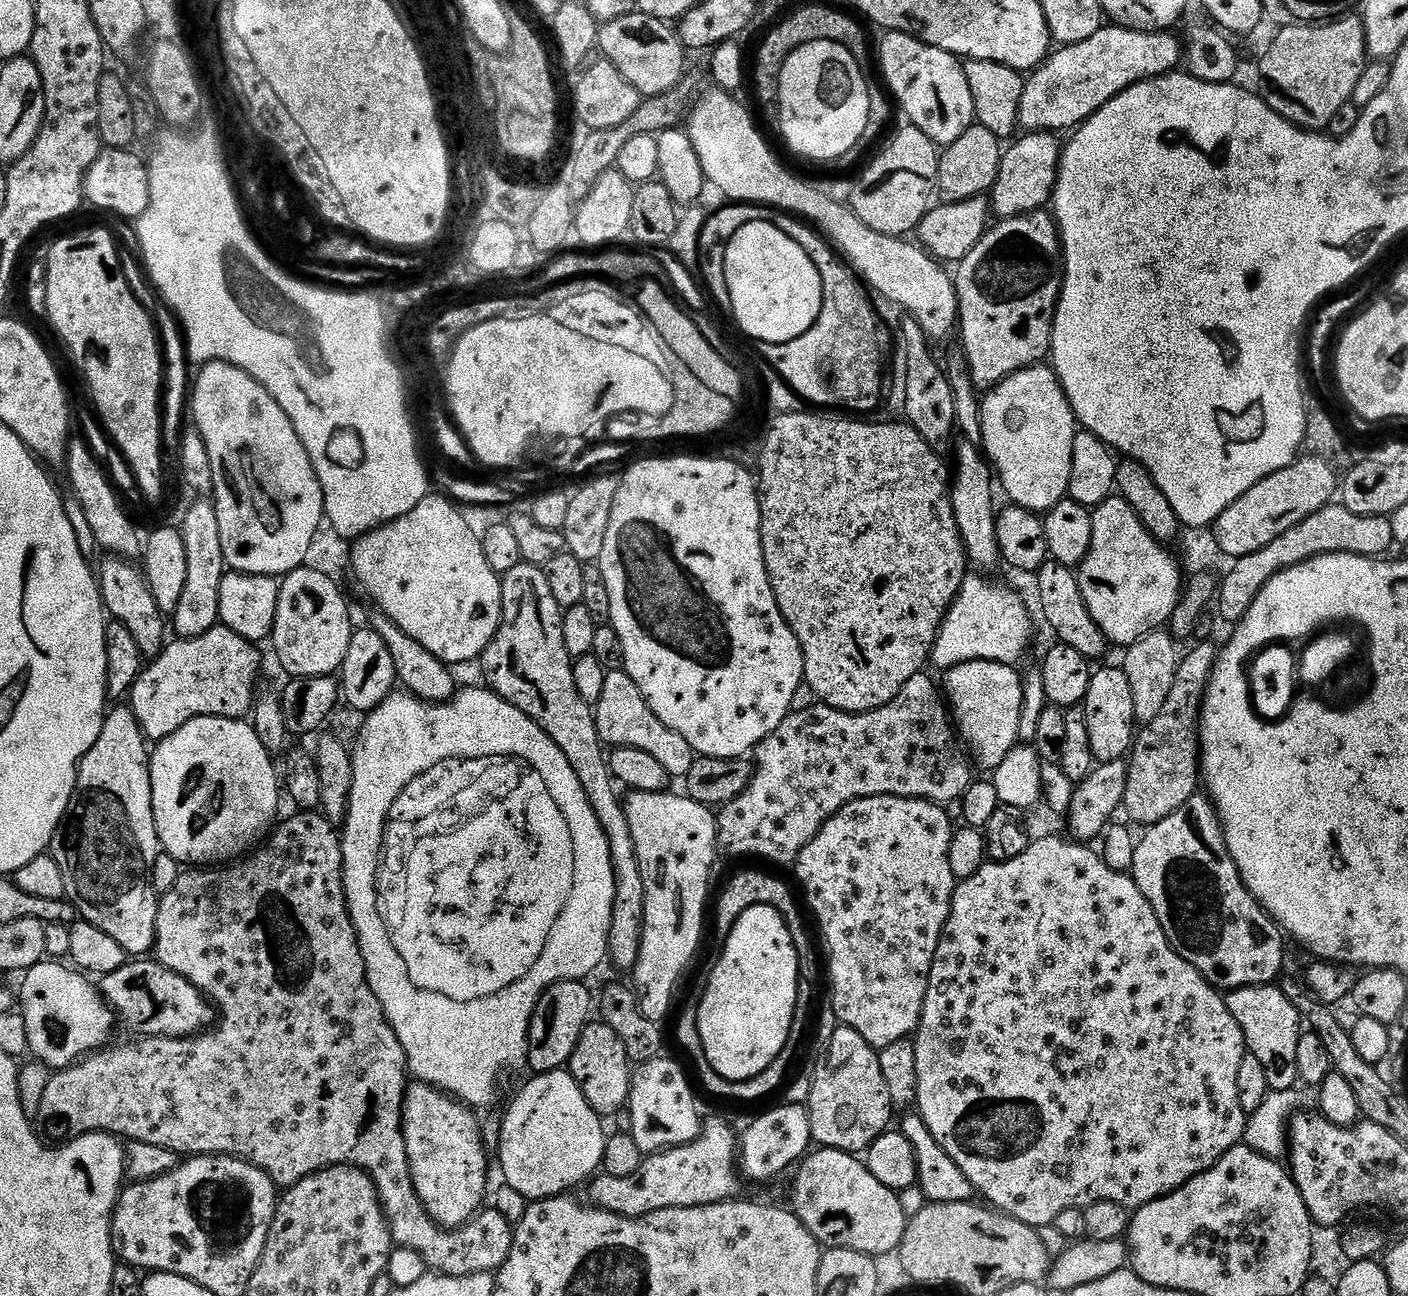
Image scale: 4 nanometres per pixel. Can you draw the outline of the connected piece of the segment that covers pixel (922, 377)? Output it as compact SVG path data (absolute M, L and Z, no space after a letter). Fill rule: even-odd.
M901 315L900 332L904 344L904 416L905 421L922 435L927 444L941 454L947 453L953 445L956 430L953 391L950 390L947 375L943 367L938 366L929 347L930 341L921 328L921 324L912 316Z

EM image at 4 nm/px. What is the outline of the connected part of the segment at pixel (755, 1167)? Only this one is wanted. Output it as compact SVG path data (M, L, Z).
M781 1103L781 1108L772 1108L769 1112L764 1112L748 1129L745 1130L744 1136L738 1140L738 1164L742 1169L743 1175L752 1180L772 1180L775 1176L780 1176L788 1167L799 1165L805 1156L809 1155L810 1147L813 1143L810 1134L810 1118L808 1117L807 1107L803 1104Z

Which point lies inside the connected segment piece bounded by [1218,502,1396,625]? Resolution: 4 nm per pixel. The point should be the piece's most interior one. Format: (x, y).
(1333, 529)

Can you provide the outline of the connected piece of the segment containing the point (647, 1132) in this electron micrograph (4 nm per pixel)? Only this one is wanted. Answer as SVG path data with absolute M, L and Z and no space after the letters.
M661 1058L639 1065L632 1073L626 1117L632 1123L630 1133L644 1154L655 1154L679 1144L689 1144L702 1131L702 1119L696 1109L696 1096L688 1085L688 1076L676 1060Z

